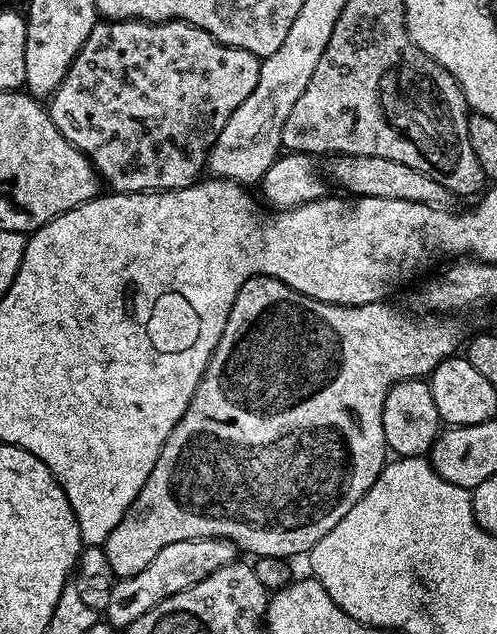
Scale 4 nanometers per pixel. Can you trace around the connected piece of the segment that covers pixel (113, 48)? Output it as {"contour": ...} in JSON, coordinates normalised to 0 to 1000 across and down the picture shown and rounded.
{"contour":[[[223,32],[195,33],[191,44],[181,50],[173,69],[157,82],[153,93],[141,101],[125,132],[103,150],[101,178],[117,208],[141,221],[193,263],[207,292],[219,301],[235,306],[296,306],[310,300],[364,300],[370,293],[384,293],[388,287],[412,273],[419,260],[419,241],[427,229],[439,221],[447,202],[455,202],[455,189],[471,183],[479,164],[511,145],[511,132],[519,132],[525,93],[513,91],[503,82],[487,76],[451,73],[431,57],[416,54],[406,44],[388,41],[382,35],[229,35]]]}

